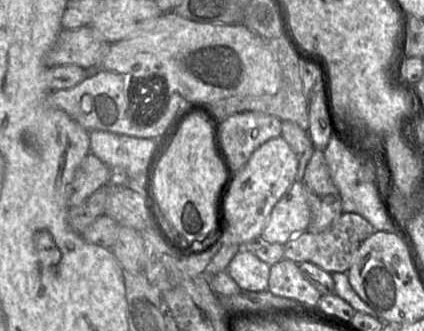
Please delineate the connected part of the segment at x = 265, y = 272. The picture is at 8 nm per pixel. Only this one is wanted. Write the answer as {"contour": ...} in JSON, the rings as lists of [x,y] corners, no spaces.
{"contour":[[[241,248],[226,271],[241,289],[258,292],[268,290],[270,267],[251,248]]]}

